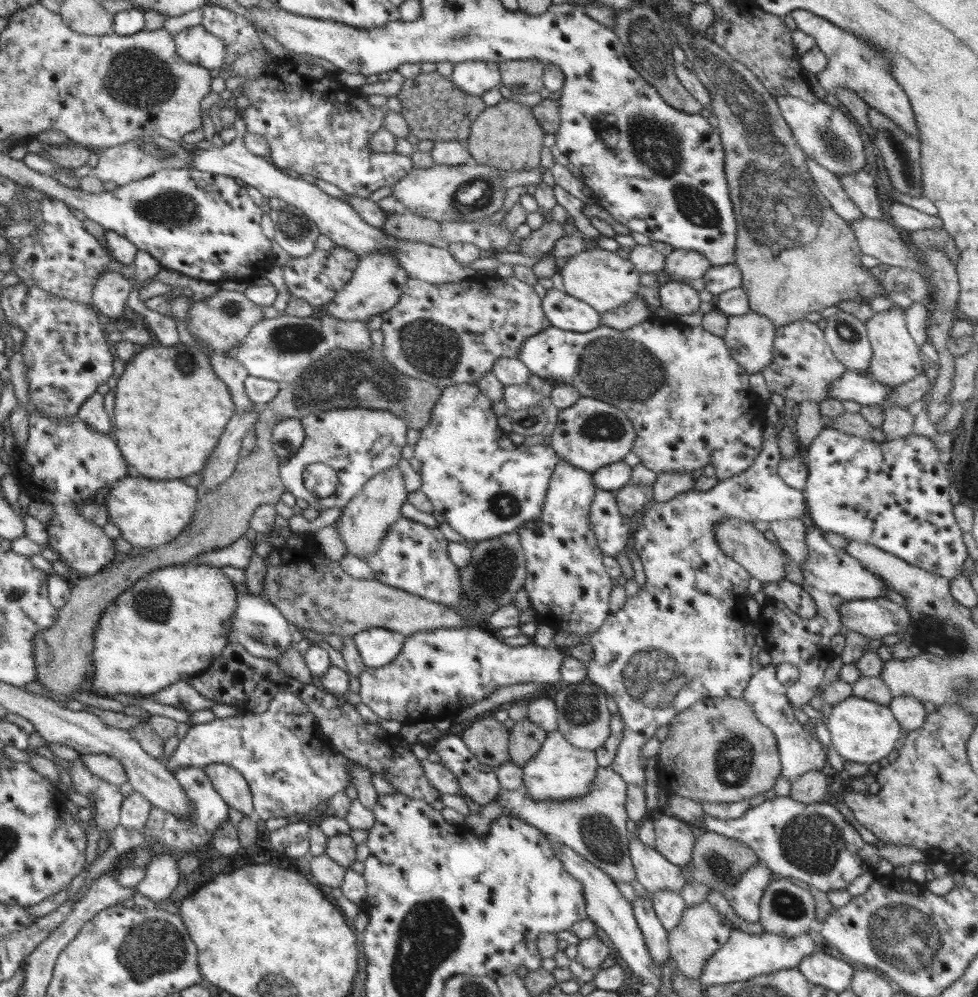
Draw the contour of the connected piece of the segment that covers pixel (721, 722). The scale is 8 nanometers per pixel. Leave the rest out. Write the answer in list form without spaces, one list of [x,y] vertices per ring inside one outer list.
[[[704,697],[702,700],[695,702],[690,708],[686,708],[680,714],[672,720],[672,723],[669,725],[668,737],[661,742],[661,749],[656,758],[660,759],[660,763],[657,767],[658,778],[660,780],[659,786],[662,786],[667,792],[668,795],[680,795],[689,799],[694,800],[694,802],[740,802],[741,800],[748,800],[755,794],[762,794],[766,790],[772,790],[774,788],[775,782],[778,780],[778,777],[781,775],[781,760],[778,750],[778,745],[776,742],[776,737],[772,733],[770,728],[763,726],[757,719],[754,714],[754,711],[751,709],[751,706],[742,698],[710,698]]]

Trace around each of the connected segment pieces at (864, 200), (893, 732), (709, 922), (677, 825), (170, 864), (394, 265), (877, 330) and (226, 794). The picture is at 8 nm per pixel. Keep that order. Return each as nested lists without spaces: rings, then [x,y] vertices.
[[[871,170],[858,172],[858,174],[846,174],[839,180],[850,200],[862,211],[864,217],[885,221],[876,191],[874,173]]]
[[[854,695],[835,704],[826,722],[831,735],[831,746],[845,760],[860,764],[886,762],[895,754],[896,740],[901,736],[901,727],[889,707]]]
[[[707,900],[692,907],[686,907],[680,922],[672,930],[667,931],[670,954],[678,970],[681,970],[684,976],[699,980],[708,958],[726,944],[734,928],[732,923],[718,913]]]
[[[667,813],[654,814],[655,849],[672,865],[684,868],[690,863],[696,842],[692,826]]]
[[[158,851],[145,869],[144,879],[135,889],[148,897],[150,905],[166,900],[182,877],[178,872],[178,859],[172,853]]]
[[[376,252],[359,260],[359,265],[354,271],[350,282],[347,282],[342,290],[325,304],[323,313],[329,317],[339,318],[343,321],[368,321],[370,316],[381,315],[390,310],[407,289],[409,276],[399,265],[390,252]]]
[[[894,307],[884,312],[875,312],[866,322],[867,335],[873,350],[869,362],[868,374],[872,380],[886,386],[896,388],[906,382],[912,382],[919,374],[924,373],[926,364],[919,355],[919,346],[910,336],[902,307]]]
[[[227,764],[202,766],[214,790],[224,799],[229,808],[235,808],[246,816],[255,818],[252,793],[247,780],[238,770]]]

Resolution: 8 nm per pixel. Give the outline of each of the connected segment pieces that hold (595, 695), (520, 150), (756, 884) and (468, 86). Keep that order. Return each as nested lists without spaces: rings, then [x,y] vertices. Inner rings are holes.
[[[587,681],[560,684],[560,689],[558,689],[553,699],[558,712],[558,730],[572,746],[595,751],[606,742],[610,735],[611,713],[606,707],[606,702],[608,702],[607,694],[600,687]]]
[[[502,99],[499,104],[485,106],[470,128],[466,150],[473,163],[492,166],[494,170],[534,170],[539,168],[545,132],[534,120],[531,108],[522,106],[517,99]]]
[[[758,863],[743,872],[737,881],[721,892],[732,906],[735,914],[746,922],[759,921],[759,904],[764,889],[775,878],[772,871]]]
[[[488,61],[459,62],[454,66],[450,79],[465,93],[481,97],[487,90],[501,85],[499,63]]]

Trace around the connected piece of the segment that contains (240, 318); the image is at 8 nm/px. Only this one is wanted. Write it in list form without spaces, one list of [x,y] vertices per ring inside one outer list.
[[[219,289],[207,298],[191,299],[186,327],[192,336],[202,339],[208,348],[217,353],[224,353],[242,342],[250,329],[264,318],[262,307],[254,304],[246,295],[239,291]]]

